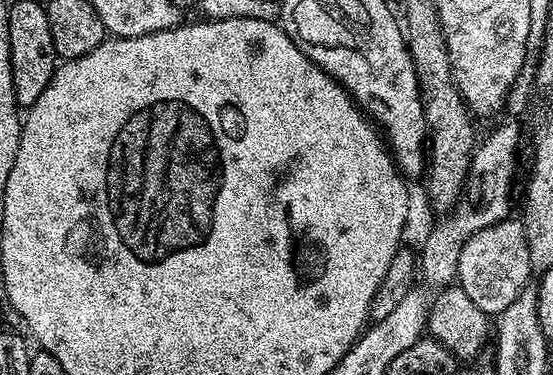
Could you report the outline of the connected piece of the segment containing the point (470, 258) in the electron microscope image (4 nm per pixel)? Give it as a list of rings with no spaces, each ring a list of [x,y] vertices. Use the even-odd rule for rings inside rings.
[[[507,219],[473,233],[462,245],[458,267],[463,290],[475,288],[474,293],[478,297],[487,293],[488,296],[494,297],[498,307],[511,305],[523,289],[531,284],[530,277],[532,278],[526,236],[521,224],[517,220]]]

